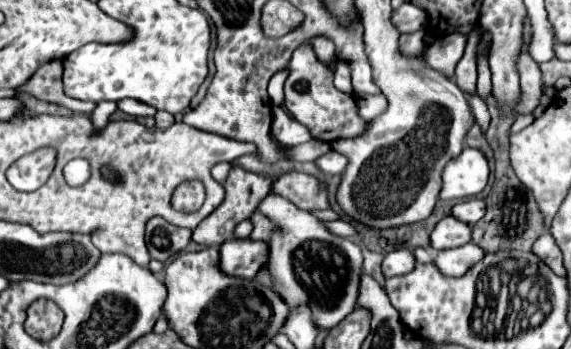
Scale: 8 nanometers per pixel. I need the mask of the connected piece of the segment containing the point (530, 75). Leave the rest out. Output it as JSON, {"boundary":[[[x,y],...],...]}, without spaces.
{"boundary":[[[527,18],[527,26],[523,26],[523,46],[519,58],[517,58],[517,70],[521,80],[521,96],[517,110],[519,114],[531,114],[541,100],[541,70],[539,64],[529,54],[529,42],[531,42],[531,22]]]}

